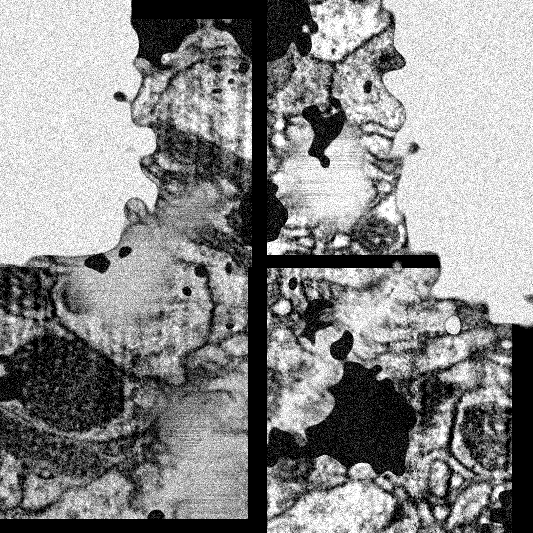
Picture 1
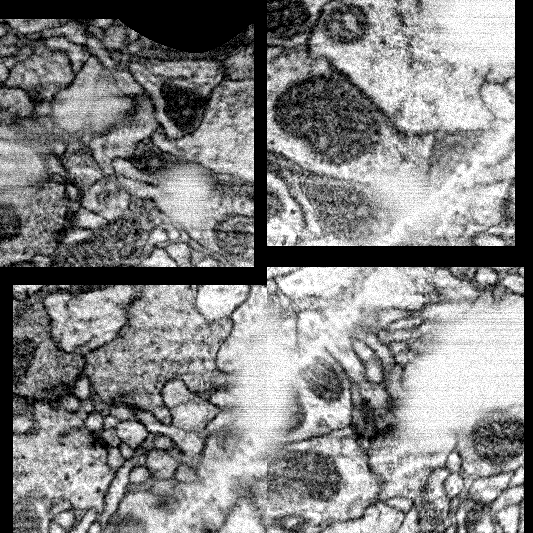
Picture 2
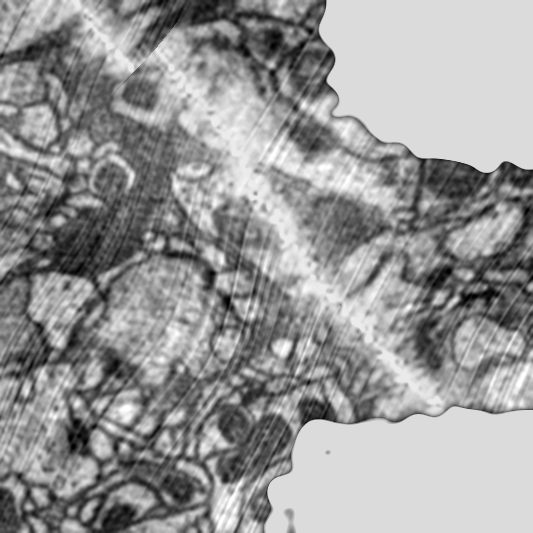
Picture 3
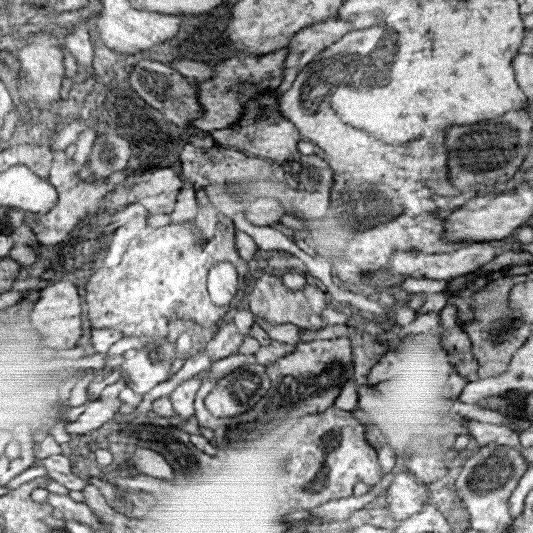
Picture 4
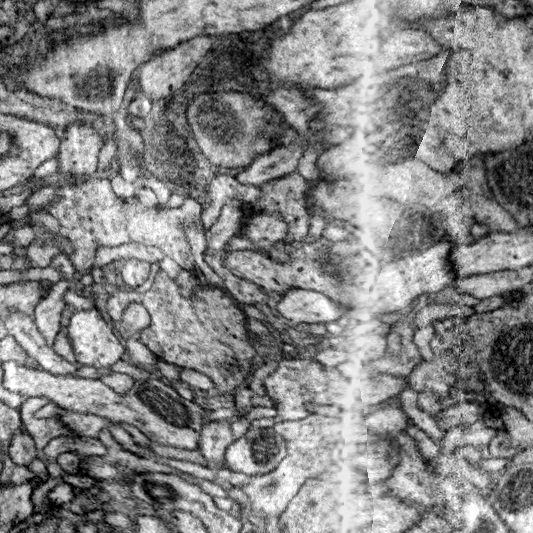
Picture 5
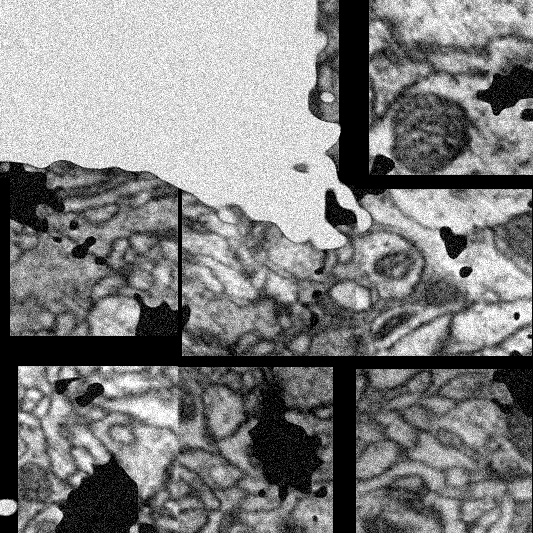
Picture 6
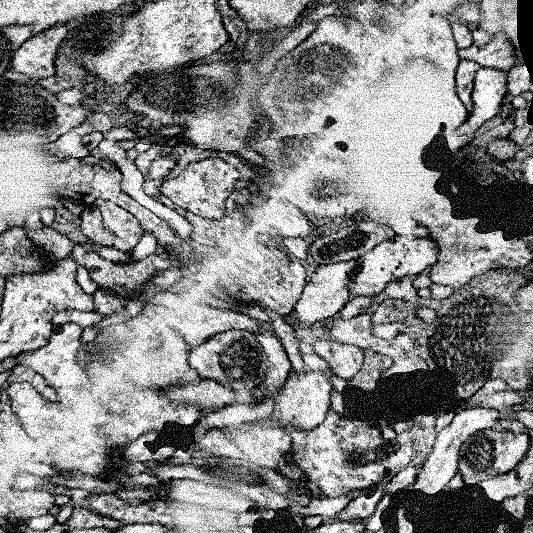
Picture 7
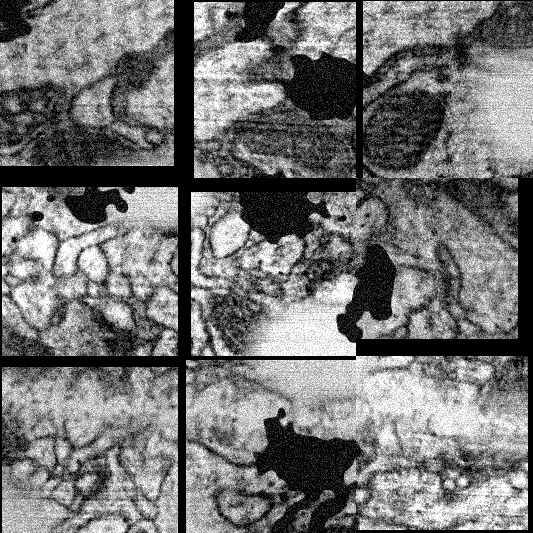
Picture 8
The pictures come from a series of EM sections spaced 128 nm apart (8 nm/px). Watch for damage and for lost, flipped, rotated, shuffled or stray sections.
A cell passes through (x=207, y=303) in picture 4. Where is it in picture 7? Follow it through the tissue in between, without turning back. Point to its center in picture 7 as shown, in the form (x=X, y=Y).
(x=129, y=276)

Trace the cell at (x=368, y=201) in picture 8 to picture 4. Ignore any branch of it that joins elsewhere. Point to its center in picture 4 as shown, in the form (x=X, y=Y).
(x=239, y=186)

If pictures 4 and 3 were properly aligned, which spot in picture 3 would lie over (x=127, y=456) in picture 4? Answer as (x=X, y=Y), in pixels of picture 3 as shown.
(x=112, y=510)

